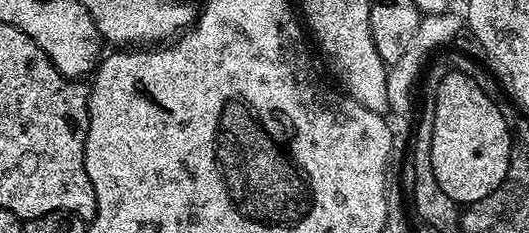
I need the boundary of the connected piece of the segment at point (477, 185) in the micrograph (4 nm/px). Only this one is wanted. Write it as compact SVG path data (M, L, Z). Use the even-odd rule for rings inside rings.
M458 71L449 74L437 85L437 93L432 94L431 118L434 134L431 136L431 166L439 186L462 206L490 196L503 183L509 170L509 159L513 155L513 135L507 127L507 119L502 106L496 100L487 98L473 81L472 76Z

